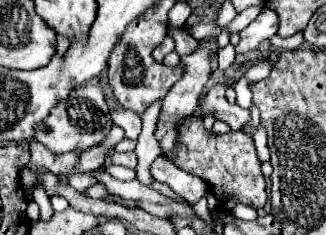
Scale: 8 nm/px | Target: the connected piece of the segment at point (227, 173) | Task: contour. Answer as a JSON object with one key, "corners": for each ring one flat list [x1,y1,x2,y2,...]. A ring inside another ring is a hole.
{"corners":[[192,116,180,126,180,148,174,164,194,176,200,176,210,184,210,192,218,198,218,208,230,212,234,204,244,202,252,208,262,208,266,202,264,176,260,172,260,162,256,158,254,140,246,132,214,134,206,132,202,120]]}

